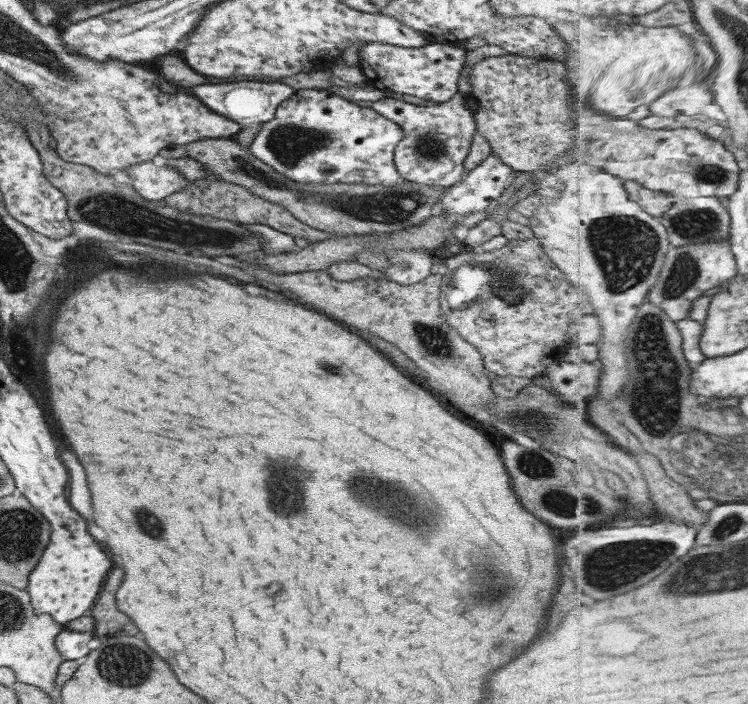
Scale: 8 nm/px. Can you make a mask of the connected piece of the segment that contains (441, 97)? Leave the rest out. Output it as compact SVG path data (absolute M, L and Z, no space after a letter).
M370 42L359 50L359 66L369 86L383 92L410 94L416 98L443 103L459 91L458 81L465 66L466 50L442 43L428 43L420 48L404 48L387 42Z

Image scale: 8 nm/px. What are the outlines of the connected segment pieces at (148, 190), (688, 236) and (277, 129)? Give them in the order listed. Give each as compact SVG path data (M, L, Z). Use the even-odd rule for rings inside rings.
M159 158L147 160L139 166L130 166L125 173L133 177L133 188L148 201L165 200L170 194L194 184L194 180L186 180L177 168L168 166Z
M710 196L707 199L675 199L673 208L660 218L662 224L668 228L668 232L671 232L672 246L680 248L691 244L732 240L731 212L729 208L724 208L724 205L716 196Z
M300 89L278 105L272 120L263 123L249 151L258 160L293 180L294 183L402 186L406 184L406 180L397 173L393 156L396 145L404 135L401 126L384 118L372 107L360 107L355 102L330 94L328 90Z

